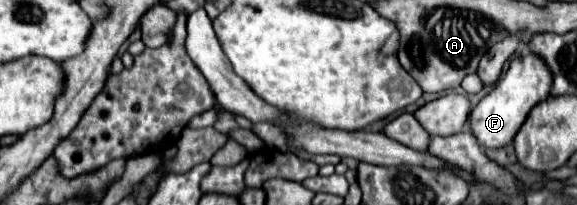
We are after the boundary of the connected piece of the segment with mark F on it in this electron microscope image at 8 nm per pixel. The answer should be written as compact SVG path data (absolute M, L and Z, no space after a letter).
M523 54L515 58L503 78L499 78L495 90L489 92L469 114L469 128L477 142L483 148L503 148L511 144L531 108L549 98L551 82L551 72L547 64L541 62L541 58L537 58L535 54Z

